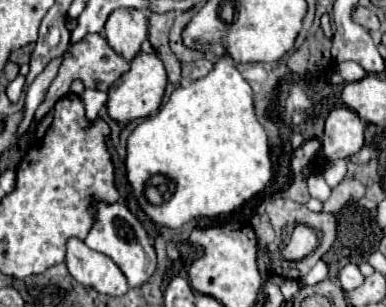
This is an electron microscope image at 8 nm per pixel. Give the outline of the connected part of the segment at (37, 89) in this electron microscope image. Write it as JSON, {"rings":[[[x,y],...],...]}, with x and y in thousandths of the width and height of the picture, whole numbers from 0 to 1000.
{"rings":[[[158,186],[142,192],[142,199],[132,199],[132,205],[117,218],[117,231],[111,231],[111,238],[75,277],[75,290],[70,290],[70,316],[65,316],[60,394],[54,394],[49,414],[44,414],[44,446],[65,440],[65,433],[80,420],[85,368],[91,368],[91,355],[101,349],[101,336],[117,322],[122,283],[127,283],[127,270],[137,264],[137,251],[148,244],[148,218],[153,218],[153,205],[158,205]]]}

